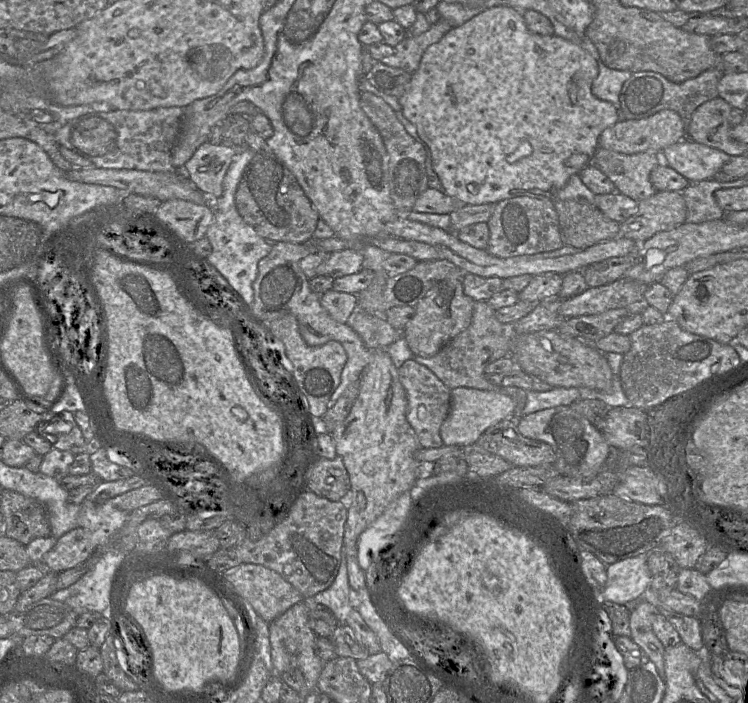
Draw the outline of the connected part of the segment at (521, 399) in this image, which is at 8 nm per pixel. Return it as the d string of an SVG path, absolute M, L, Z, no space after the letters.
M477 301L474 302L472 320L467 329L445 344L435 355L431 357L414 355L412 359L427 367L450 390L457 387L467 387L508 395L515 402L514 418L521 418L528 391L515 386L497 386L491 383L485 374L485 368L490 363L511 356L512 346L513 323L500 323L495 316L495 310L487 301Z

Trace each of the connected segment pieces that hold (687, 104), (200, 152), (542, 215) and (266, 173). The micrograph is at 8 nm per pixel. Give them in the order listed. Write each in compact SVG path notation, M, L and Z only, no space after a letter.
M719 67L703 71L698 76L675 83L653 71L634 72L623 84L620 107L623 120L647 118L661 110L673 110L684 122L685 137L694 111L703 103L718 97L718 83L723 72Z
M203 143L183 166L183 172L189 181L208 198L209 202L219 198L223 193L223 179L235 156L235 149L230 144L213 145Z
M519 196L495 204L487 222L490 237L486 251L499 258L551 252L564 246L554 201L549 198Z
M271 151L256 152L245 167L235 193L238 213L263 239L303 244L313 237L319 214L296 177Z

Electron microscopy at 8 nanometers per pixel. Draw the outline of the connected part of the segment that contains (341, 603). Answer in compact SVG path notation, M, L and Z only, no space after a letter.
M342 545L341 562L336 578L327 589L314 596L314 601L326 606L336 617L338 625L346 624L346 618L351 611L349 591L347 560Z

